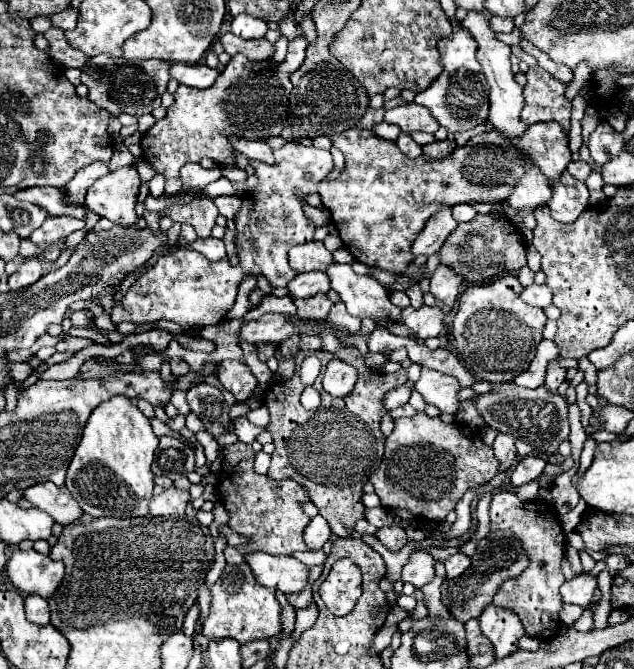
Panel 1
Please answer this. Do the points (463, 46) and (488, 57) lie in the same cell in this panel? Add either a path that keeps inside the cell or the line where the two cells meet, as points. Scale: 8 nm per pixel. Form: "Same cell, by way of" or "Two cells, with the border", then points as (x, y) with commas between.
Two cells, with the border (459, 25), (466, 32), (469, 32), (470, 36), (477, 42), (477, 59), (490, 85), (489, 121)

